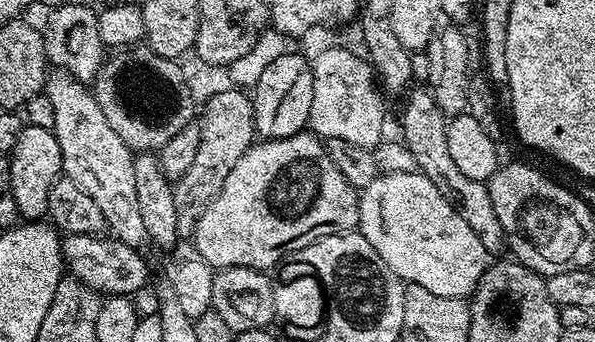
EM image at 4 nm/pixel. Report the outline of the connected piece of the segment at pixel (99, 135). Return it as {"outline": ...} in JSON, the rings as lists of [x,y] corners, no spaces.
{"outline":[[[55,73],[47,80],[45,93],[53,101],[53,128],[57,145],[61,145],[63,175],[72,179],[93,201],[97,201],[101,213],[105,213],[106,230],[125,245],[139,249],[148,242],[145,225],[137,206],[137,188],[133,178],[135,155],[117,137],[101,113],[101,105],[95,100],[92,88],[79,83],[72,75]]]}

